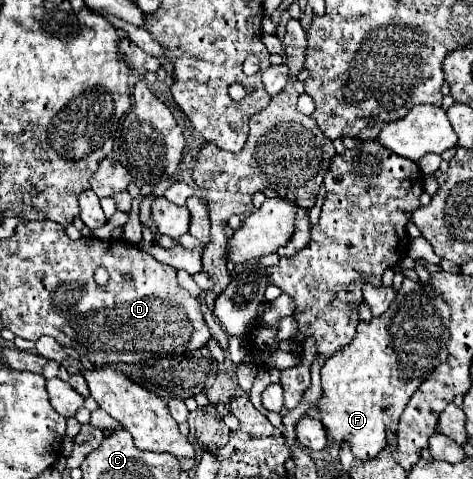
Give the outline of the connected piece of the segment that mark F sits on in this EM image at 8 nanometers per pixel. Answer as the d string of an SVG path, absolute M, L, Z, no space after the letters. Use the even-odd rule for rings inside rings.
M404 277L402 289L396 295L398 299L388 307L386 313L374 317L372 321L360 321L356 327L354 339L334 353L326 365L322 367L322 401L320 401L320 415L322 423L328 431L330 441L342 443L344 439L352 445L352 453L358 459L372 459L386 447L386 429L396 431L400 415L404 413L410 397L416 393L420 383L432 373L436 365L442 365L448 357L448 321L450 321L450 307L440 293L432 289L430 281L412 281Z

